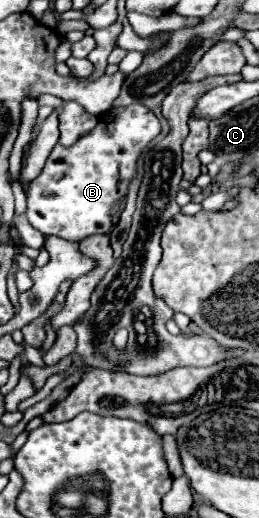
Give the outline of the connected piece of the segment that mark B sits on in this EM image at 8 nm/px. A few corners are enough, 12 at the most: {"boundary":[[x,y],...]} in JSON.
{"boundary":[[110,108],[30,184],[44,236],[108,234],[160,120]]}

